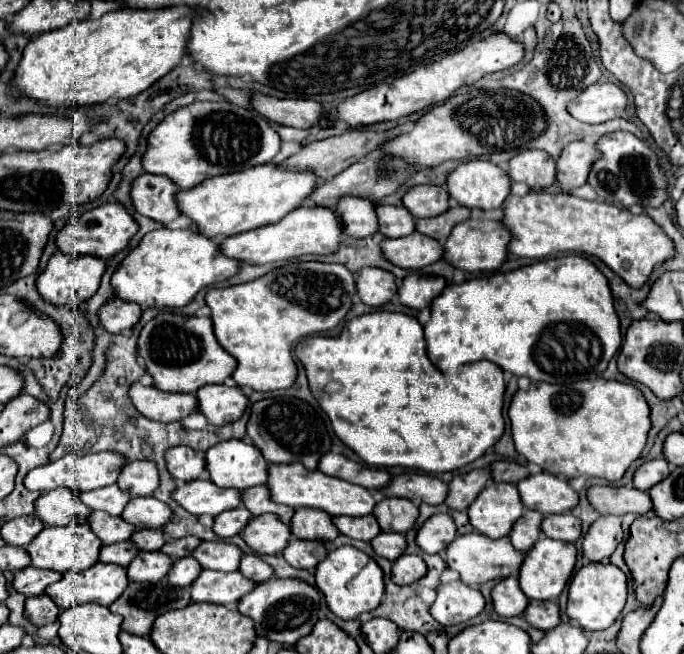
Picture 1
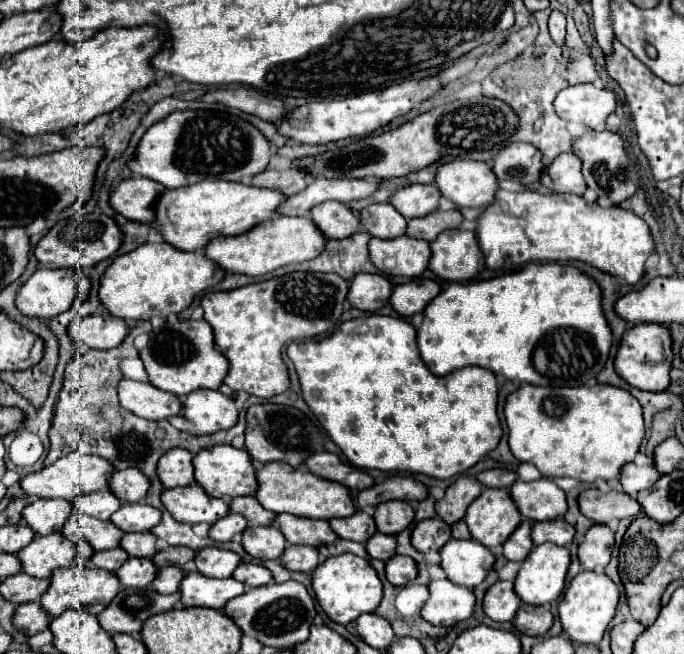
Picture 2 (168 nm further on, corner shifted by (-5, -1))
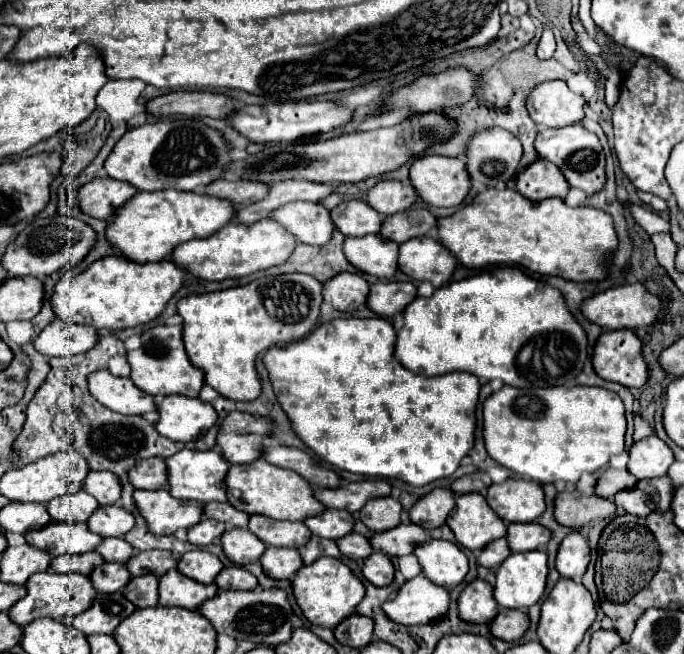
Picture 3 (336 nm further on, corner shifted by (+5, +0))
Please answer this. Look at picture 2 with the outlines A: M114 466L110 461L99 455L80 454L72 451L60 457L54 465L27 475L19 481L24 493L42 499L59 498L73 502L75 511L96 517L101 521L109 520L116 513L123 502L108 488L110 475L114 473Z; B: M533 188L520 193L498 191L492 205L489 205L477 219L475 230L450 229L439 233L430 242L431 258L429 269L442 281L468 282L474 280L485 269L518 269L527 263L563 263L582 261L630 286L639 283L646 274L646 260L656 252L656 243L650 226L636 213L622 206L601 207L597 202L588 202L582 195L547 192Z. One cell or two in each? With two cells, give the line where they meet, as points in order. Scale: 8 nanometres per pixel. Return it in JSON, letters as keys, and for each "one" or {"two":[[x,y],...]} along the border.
{"A":{"two":[[107,488],[94,492],[85,492],[72,501]]},"B":{"two":[[475,230],[478,248],[482,253],[484,264],[487,268]]}}

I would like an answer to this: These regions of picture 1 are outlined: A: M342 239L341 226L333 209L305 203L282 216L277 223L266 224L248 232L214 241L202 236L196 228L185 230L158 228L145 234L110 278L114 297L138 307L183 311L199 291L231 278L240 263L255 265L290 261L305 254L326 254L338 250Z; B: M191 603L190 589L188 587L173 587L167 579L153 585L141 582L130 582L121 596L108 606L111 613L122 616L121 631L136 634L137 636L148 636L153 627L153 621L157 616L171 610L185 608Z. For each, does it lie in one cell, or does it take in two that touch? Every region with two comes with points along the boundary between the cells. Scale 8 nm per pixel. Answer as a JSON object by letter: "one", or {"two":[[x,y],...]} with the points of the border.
{"A":{"two":[[218,242],[217,248],[224,255],[236,259],[239,263]]},"B":"one"}

